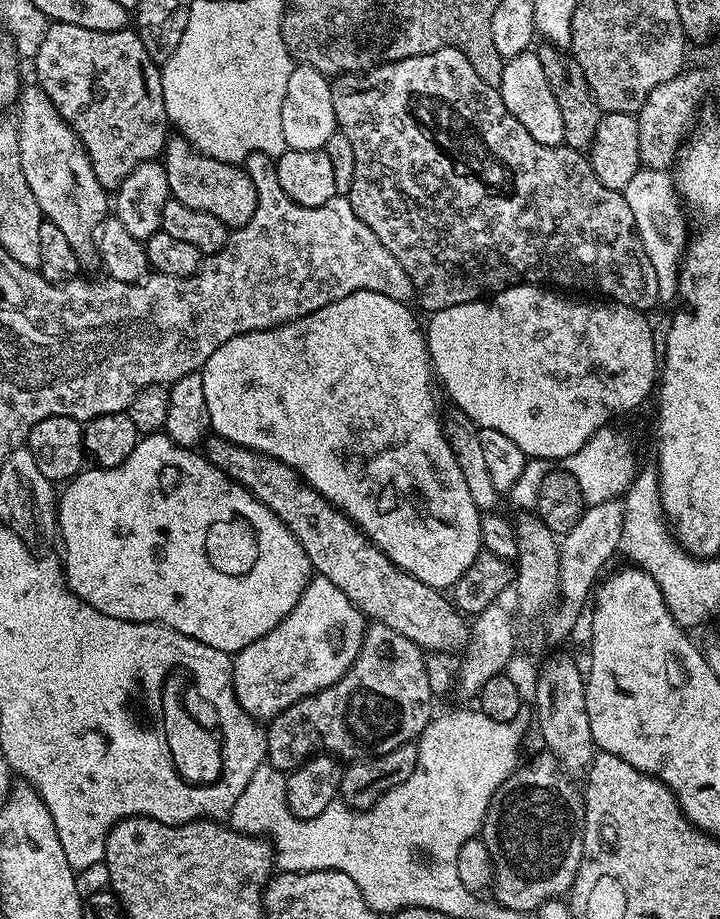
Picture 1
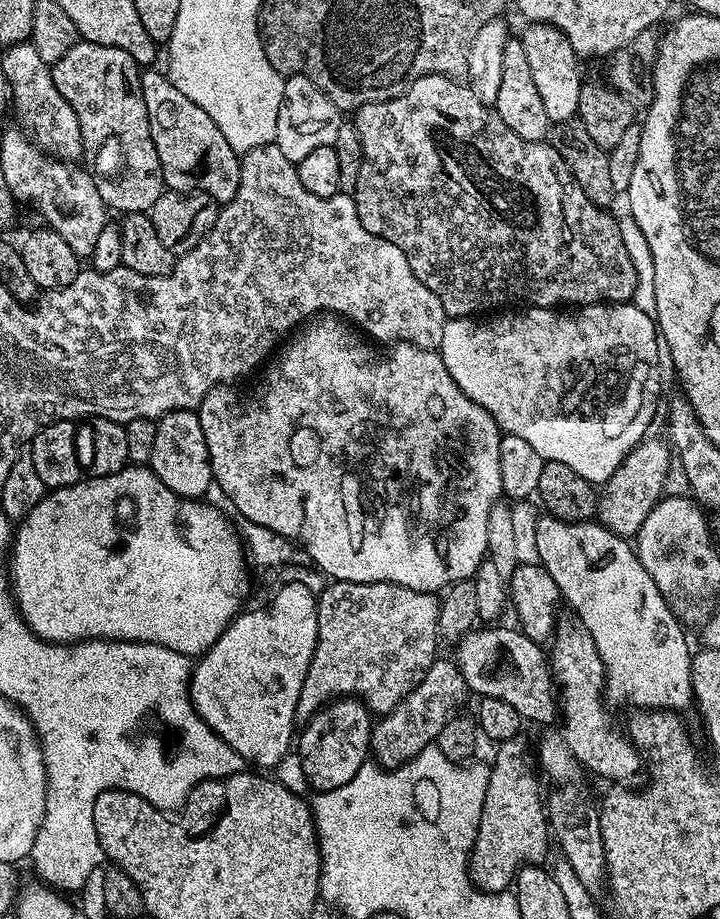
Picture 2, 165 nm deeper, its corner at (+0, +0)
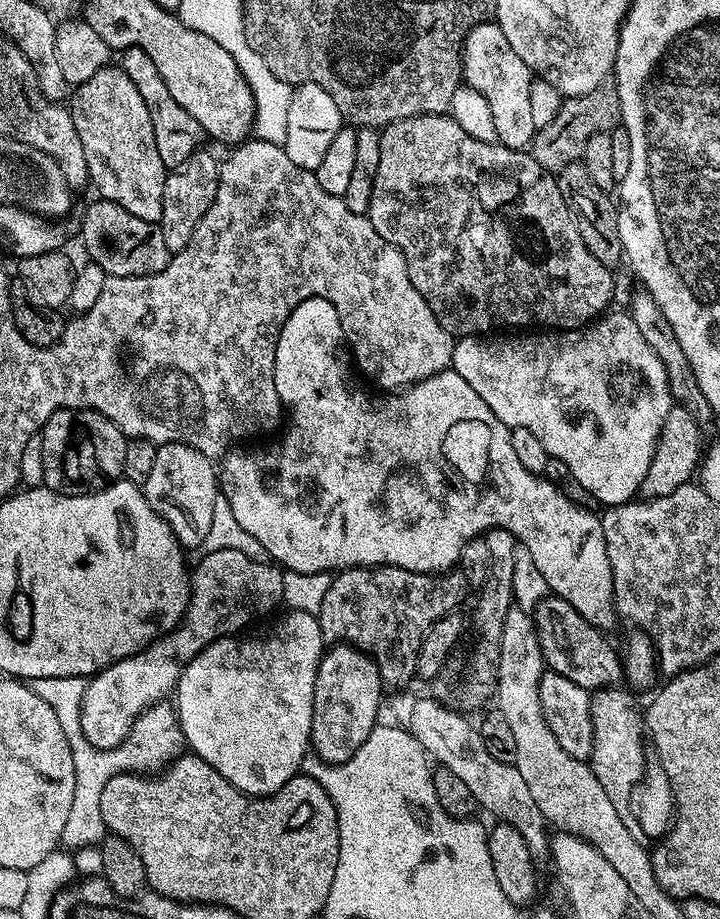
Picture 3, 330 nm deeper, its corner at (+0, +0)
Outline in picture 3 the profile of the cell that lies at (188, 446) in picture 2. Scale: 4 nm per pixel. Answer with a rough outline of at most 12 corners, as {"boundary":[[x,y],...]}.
{"boundary":[[182,442],[157,447],[146,502],[181,548],[209,533],[218,468]]}

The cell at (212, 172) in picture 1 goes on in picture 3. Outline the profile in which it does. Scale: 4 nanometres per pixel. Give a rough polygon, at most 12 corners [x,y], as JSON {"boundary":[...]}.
{"boundary":[[143,50],[118,66],[138,86],[165,169],[201,147],[206,133],[166,90]]}

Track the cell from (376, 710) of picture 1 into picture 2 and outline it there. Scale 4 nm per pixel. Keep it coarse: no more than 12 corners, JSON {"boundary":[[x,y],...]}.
{"boundary":[[325,583],[297,721],[387,714],[437,659],[439,595]]}

